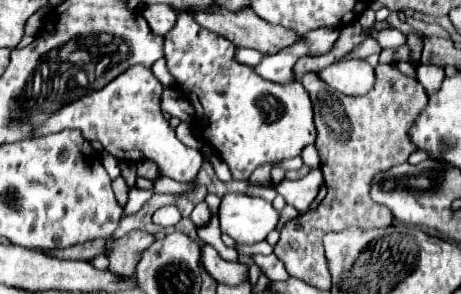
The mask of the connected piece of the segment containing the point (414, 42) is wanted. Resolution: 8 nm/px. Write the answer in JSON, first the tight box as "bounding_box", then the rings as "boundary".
{"bounding_box":[405,34,423,66],"boundary":[[[405,34],[407,38],[407,46],[411,50],[411,64],[413,66],[419,66],[419,58],[421,58],[421,50],[423,50],[423,38],[417,36],[417,34]]]}

